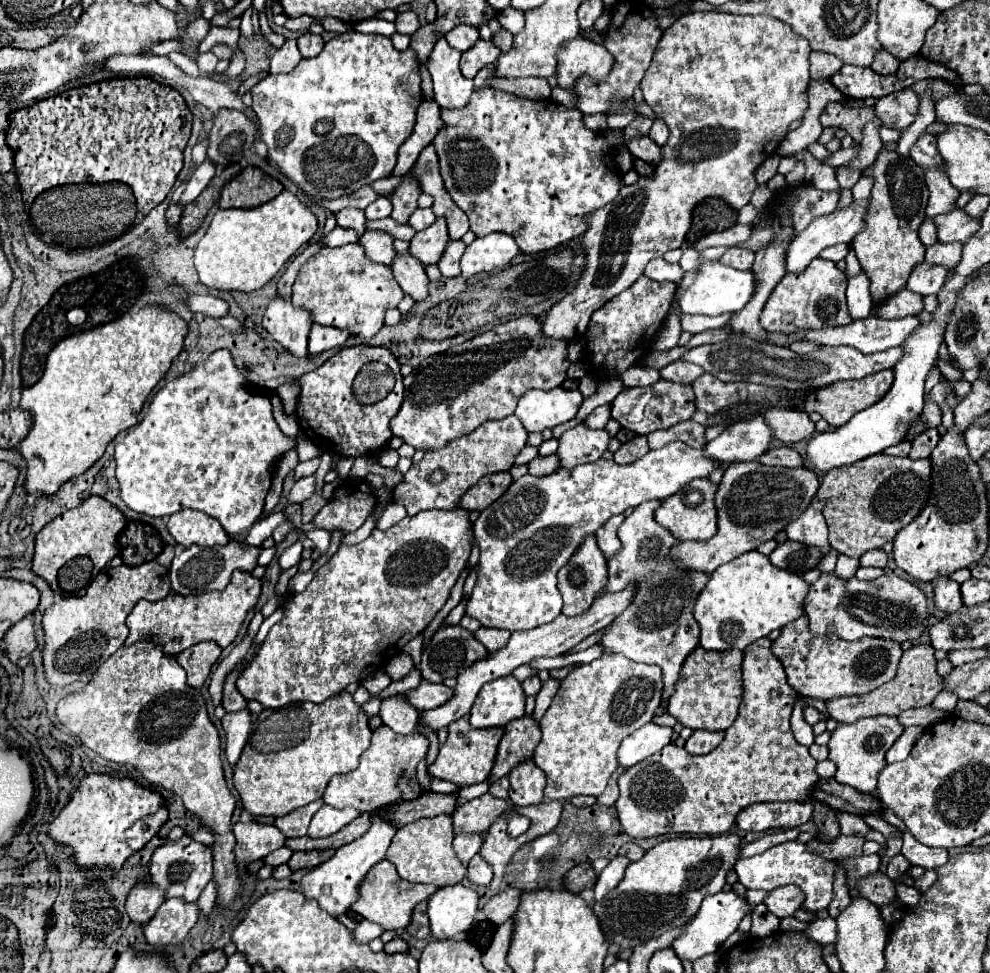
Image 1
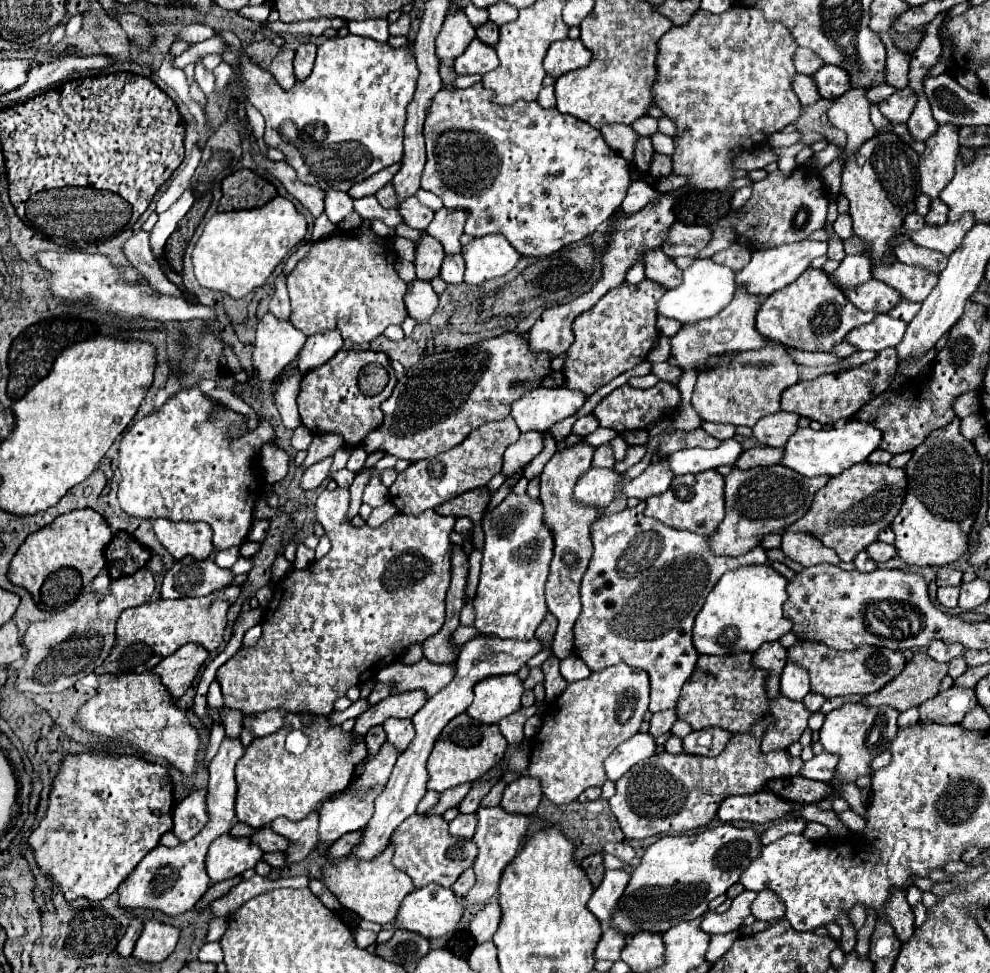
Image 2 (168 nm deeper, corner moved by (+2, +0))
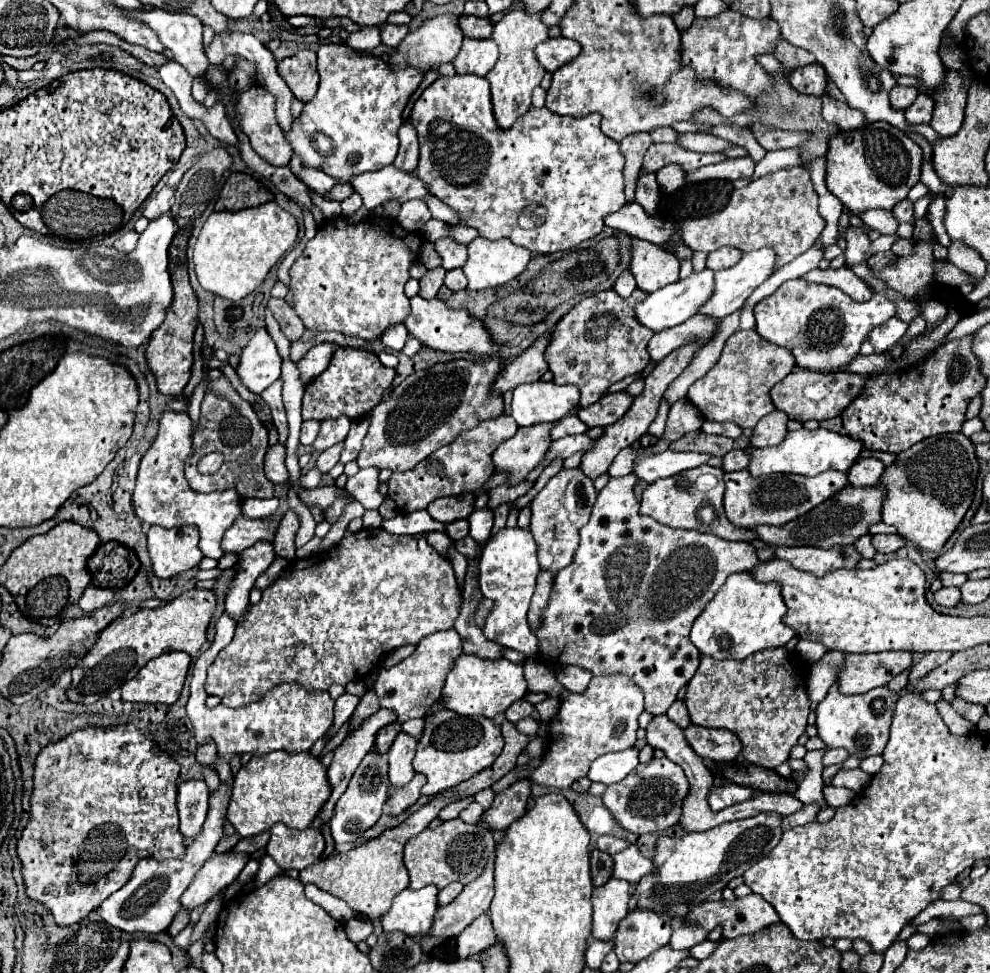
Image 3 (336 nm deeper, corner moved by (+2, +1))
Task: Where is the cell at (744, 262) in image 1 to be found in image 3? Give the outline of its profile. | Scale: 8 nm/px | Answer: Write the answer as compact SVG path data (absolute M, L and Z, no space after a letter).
M720 247L718 251L708 253L706 267L712 269L712 271L722 271L722 269L728 269L728 267L736 265L740 261L740 257L742 257L742 253L734 247Z

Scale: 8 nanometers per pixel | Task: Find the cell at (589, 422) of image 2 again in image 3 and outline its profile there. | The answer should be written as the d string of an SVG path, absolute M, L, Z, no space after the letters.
M568 415L554 423L554 427L550 429L550 437L560 439L566 435L578 435L578 433L586 433L586 431L588 431L588 427L576 415Z

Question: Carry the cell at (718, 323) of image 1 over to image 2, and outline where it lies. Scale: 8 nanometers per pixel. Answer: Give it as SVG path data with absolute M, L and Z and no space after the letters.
M660 336L657 341L657 346L656 344L654 345L646 359L650 360L653 364L665 362L670 356L670 351L670 337Z

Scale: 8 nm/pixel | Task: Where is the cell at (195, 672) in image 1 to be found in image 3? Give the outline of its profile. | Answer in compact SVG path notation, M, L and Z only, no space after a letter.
M176 651L164 653L146 663L134 679L122 685L122 701L128 703L164 703L178 701L190 667L190 655Z

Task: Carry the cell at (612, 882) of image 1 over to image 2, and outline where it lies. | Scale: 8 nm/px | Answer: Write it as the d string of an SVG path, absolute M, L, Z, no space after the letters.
M606 870L602 884L594 890L592 898L588 900L590 912L602 922L608 924L612 910L616 908L626 884L630 880L630 874L626 870Z

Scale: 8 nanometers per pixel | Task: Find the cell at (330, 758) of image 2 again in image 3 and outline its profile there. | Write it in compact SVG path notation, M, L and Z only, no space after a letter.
M272 751L264 757L252 757L234 777L232 797L228 805L228 821L240 837L252 837L268 831L274 823L284 823L290 829L306 829L322 805L330 797L326 769L318 757L310 753L290 755L286 751Z

